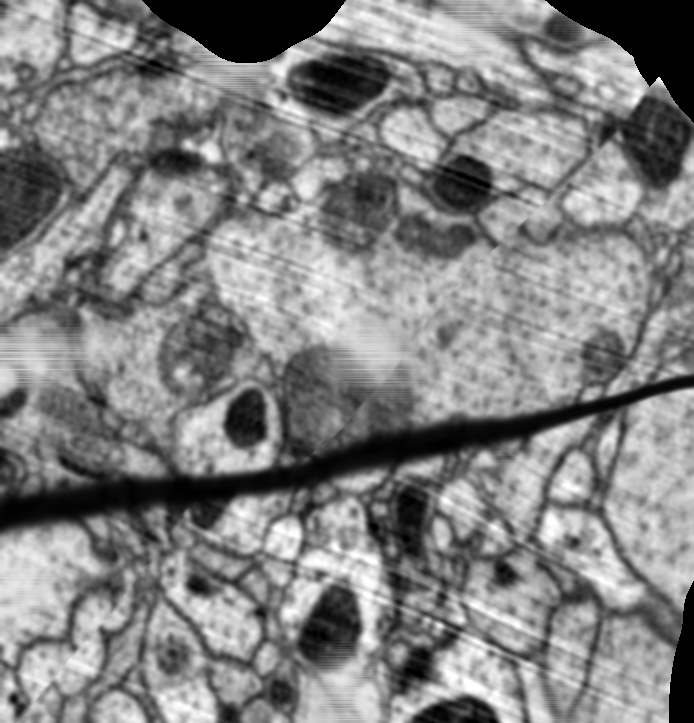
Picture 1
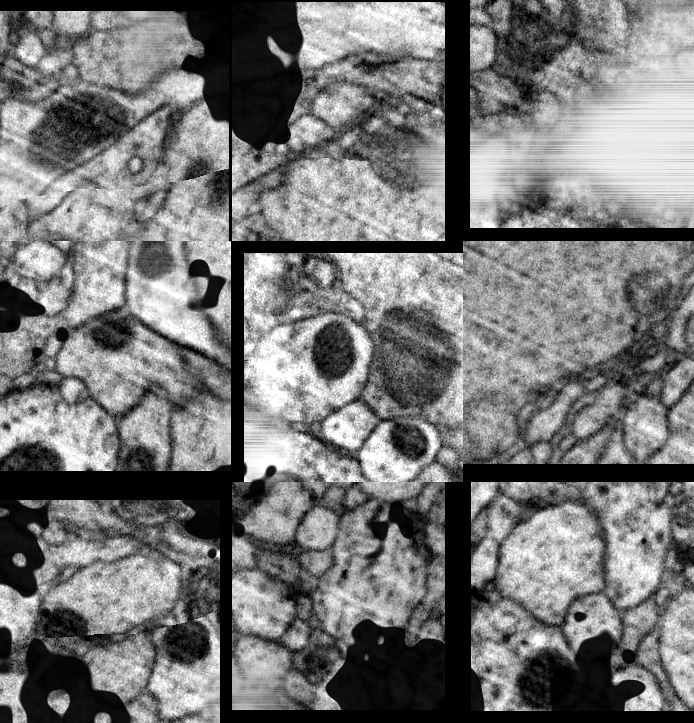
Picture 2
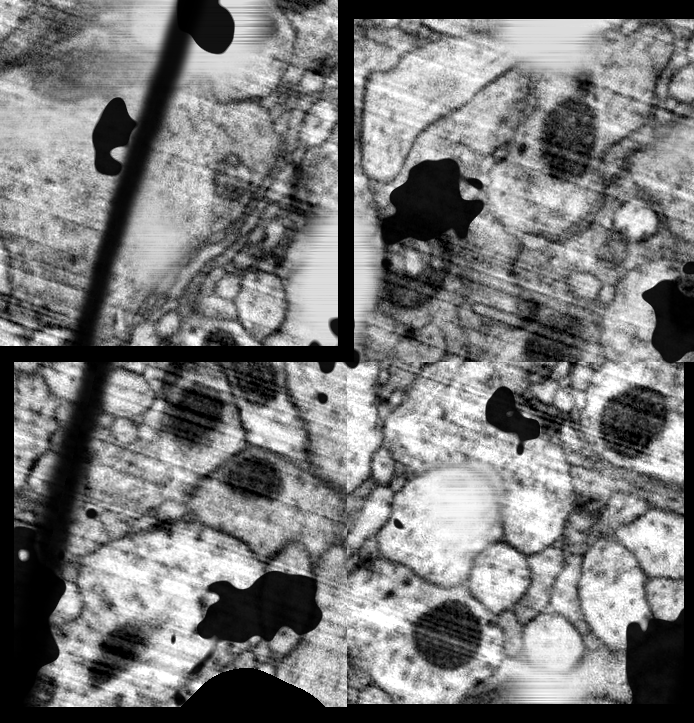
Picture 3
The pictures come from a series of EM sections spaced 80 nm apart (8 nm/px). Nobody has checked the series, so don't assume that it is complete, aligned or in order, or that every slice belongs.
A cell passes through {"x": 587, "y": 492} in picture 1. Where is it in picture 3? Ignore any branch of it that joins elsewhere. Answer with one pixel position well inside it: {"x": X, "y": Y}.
{"x": 261, "y": 305}

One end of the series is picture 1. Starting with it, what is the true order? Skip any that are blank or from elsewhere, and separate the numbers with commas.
1, 2, 3

